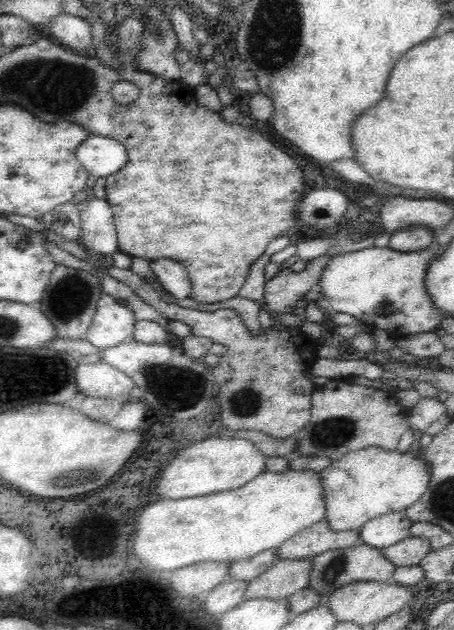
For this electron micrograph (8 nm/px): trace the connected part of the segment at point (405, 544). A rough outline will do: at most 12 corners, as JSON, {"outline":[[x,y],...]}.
{"outline":[[409,536],[383,550],[396,568],[418,565],[428,539]]}

